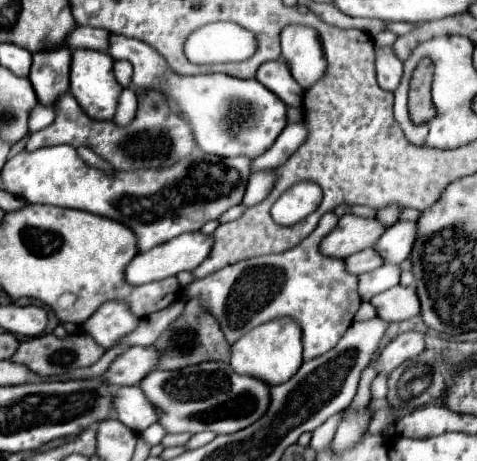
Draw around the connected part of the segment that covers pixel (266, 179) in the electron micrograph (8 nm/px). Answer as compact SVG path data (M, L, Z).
M271 169L253 173L249 177L249 183L247 183L243 205L245 207L253 207L255 203L261 203L269 195L271 189L273 189L273 171Z

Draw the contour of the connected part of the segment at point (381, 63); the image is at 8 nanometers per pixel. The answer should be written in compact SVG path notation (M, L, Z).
M375 45L375 55L377 55L377 81L383 89L395 91L401 83L403 75L403 61L395 55L393 47L381 47Z

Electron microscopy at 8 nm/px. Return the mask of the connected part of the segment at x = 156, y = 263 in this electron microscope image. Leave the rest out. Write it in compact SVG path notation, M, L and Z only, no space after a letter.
M199 231L179 235L177 239L171 239L169 243L163 243L161 247L153 247L153 251L145 251L145 255L133 257L133 261L125 267L125 281L129 285L145 285L151 281L159 281L159 279L177 275L179 271L191 271L209 255L211 245L213 245L211 235L203 235Z

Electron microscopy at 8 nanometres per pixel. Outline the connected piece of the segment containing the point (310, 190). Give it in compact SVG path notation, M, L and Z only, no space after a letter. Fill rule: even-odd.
M299 181L291 185L271 207L271 217L281 225L295 225L311 215L323 199L323 191L315 181Z

